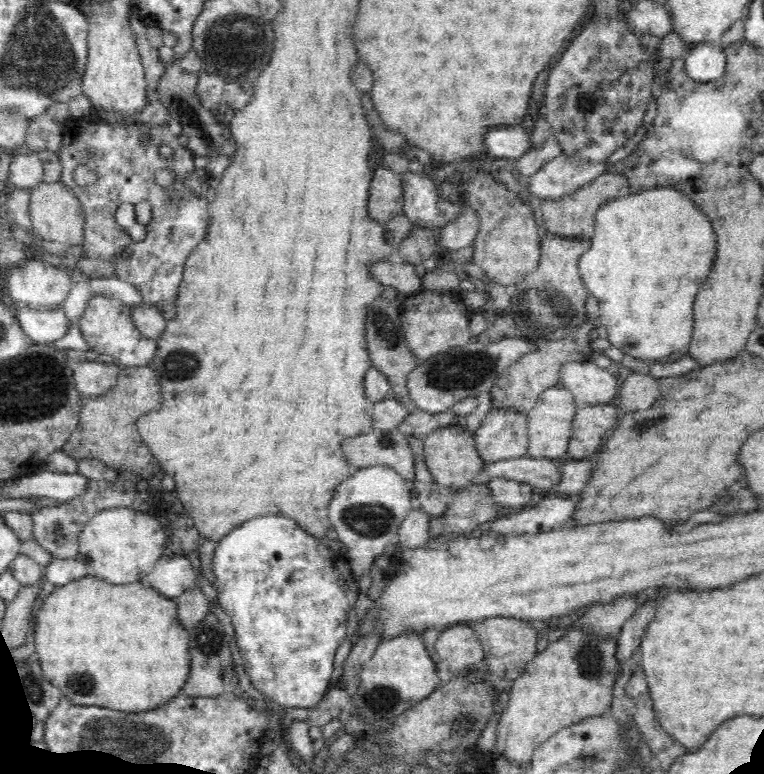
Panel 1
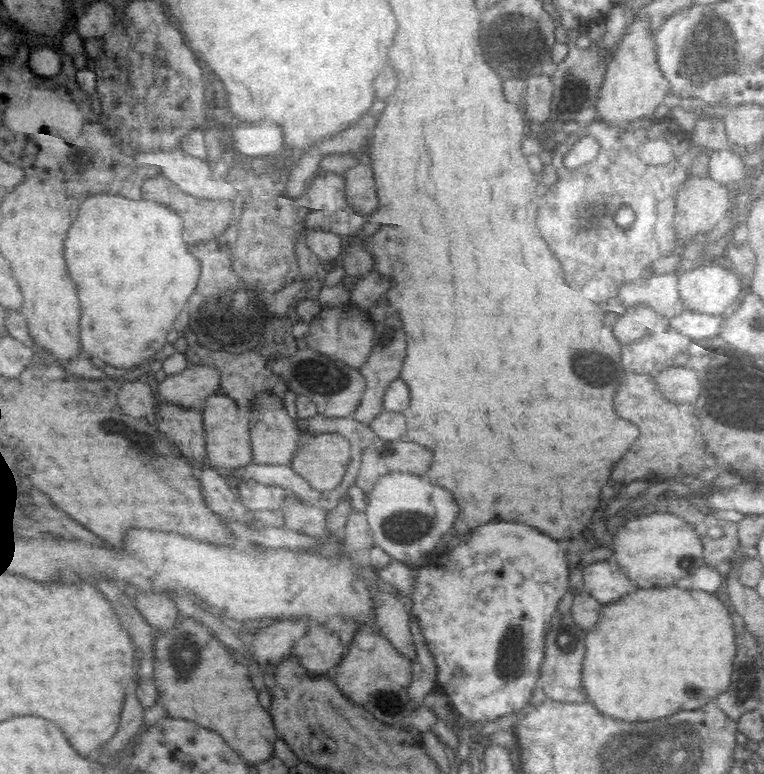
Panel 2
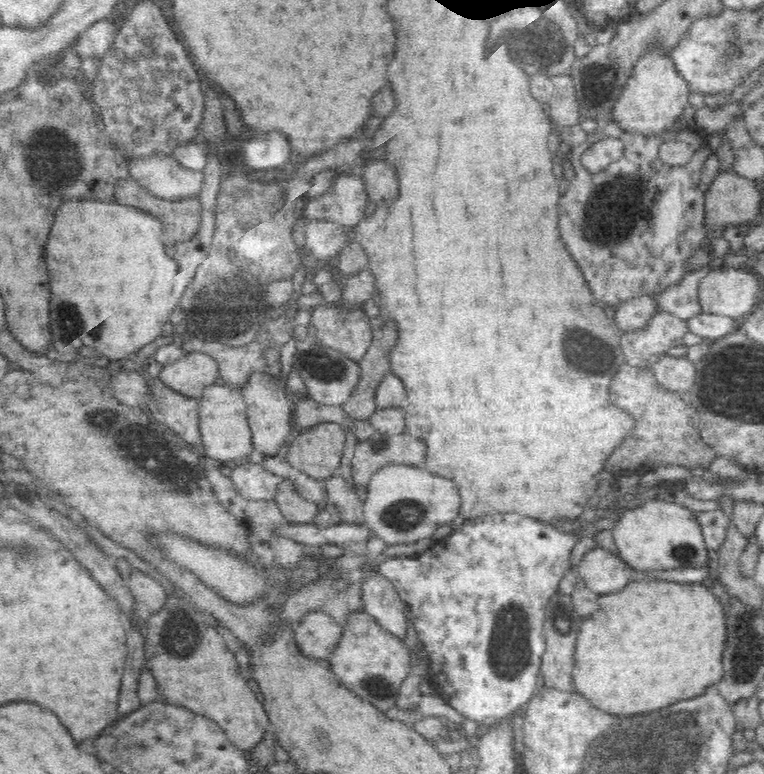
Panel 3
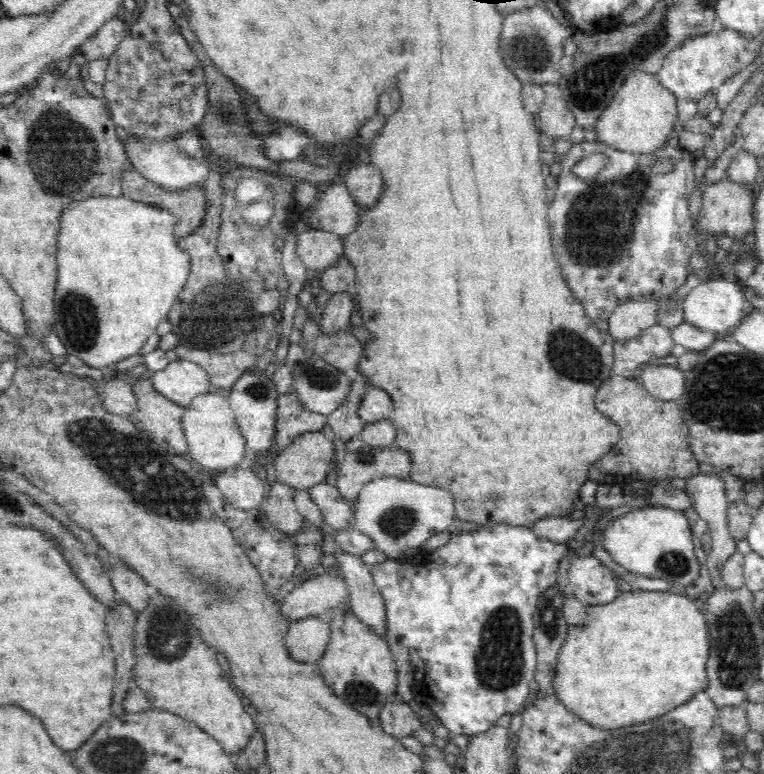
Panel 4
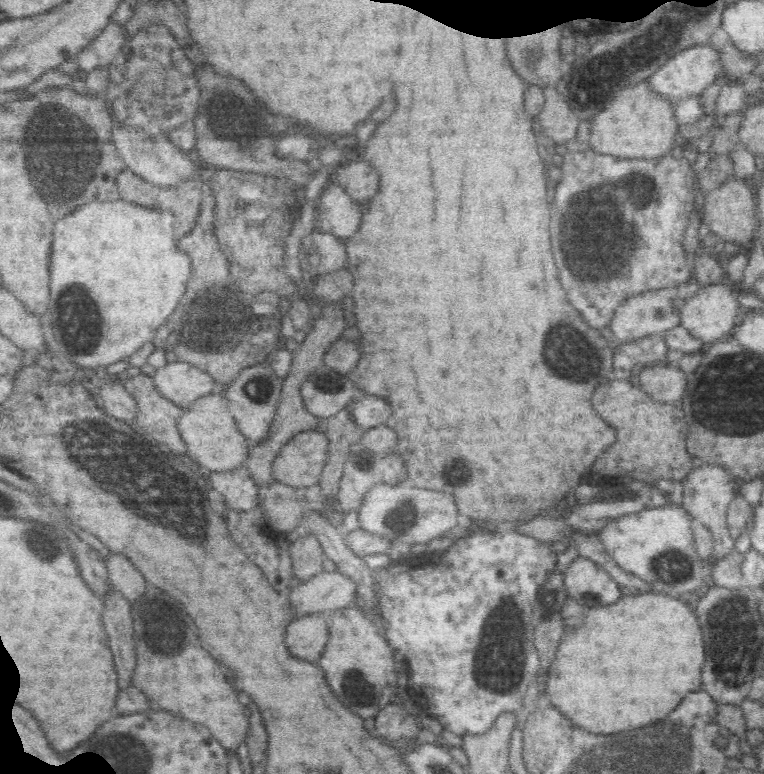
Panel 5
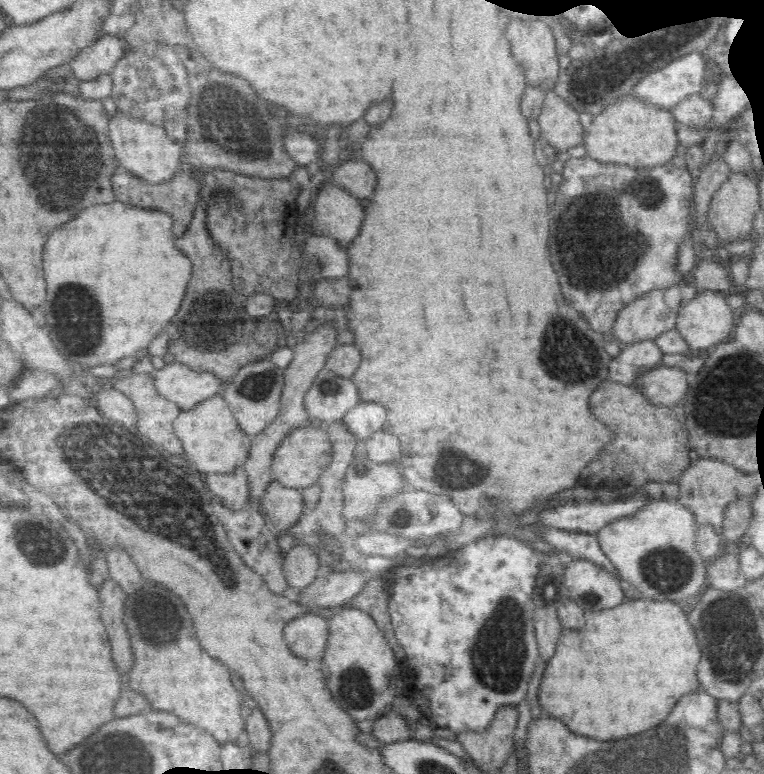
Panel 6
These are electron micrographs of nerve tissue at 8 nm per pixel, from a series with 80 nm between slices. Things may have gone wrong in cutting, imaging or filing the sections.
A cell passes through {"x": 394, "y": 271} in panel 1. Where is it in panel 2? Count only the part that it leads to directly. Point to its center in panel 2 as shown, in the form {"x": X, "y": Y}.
{"x": 369, "y": 288}

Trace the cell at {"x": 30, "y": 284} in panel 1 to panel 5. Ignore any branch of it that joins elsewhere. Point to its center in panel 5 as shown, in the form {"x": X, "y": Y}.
{"x": 712, "y": 315}

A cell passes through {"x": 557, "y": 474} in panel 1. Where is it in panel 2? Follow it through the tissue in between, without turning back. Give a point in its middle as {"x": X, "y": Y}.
{"x": 282, "y": 475}

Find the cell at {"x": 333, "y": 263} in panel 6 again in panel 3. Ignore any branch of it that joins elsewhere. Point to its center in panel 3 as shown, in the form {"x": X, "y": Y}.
{"x": 324, "y": 240}

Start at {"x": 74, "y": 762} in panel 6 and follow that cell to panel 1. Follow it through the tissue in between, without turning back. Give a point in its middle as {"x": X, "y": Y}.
{"x": 572, "y": 768}

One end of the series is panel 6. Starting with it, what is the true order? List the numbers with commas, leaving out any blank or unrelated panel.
6, 5, 4, 3, 2, 1

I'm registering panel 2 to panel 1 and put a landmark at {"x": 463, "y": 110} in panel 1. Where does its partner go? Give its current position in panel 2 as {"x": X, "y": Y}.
{"x": 287, "y": 106}

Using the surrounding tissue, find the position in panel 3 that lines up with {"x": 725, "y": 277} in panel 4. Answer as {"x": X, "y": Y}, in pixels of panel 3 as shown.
{"x": 735, "y": 270}

